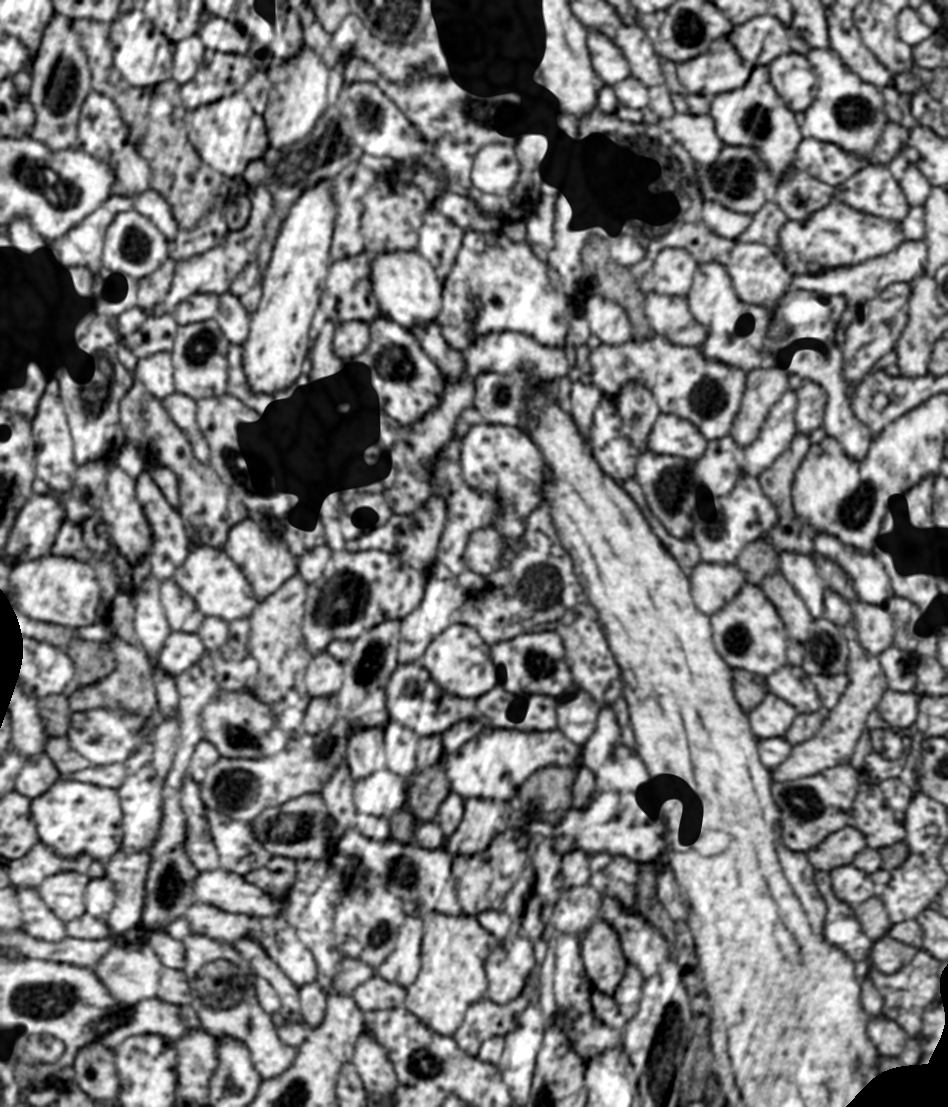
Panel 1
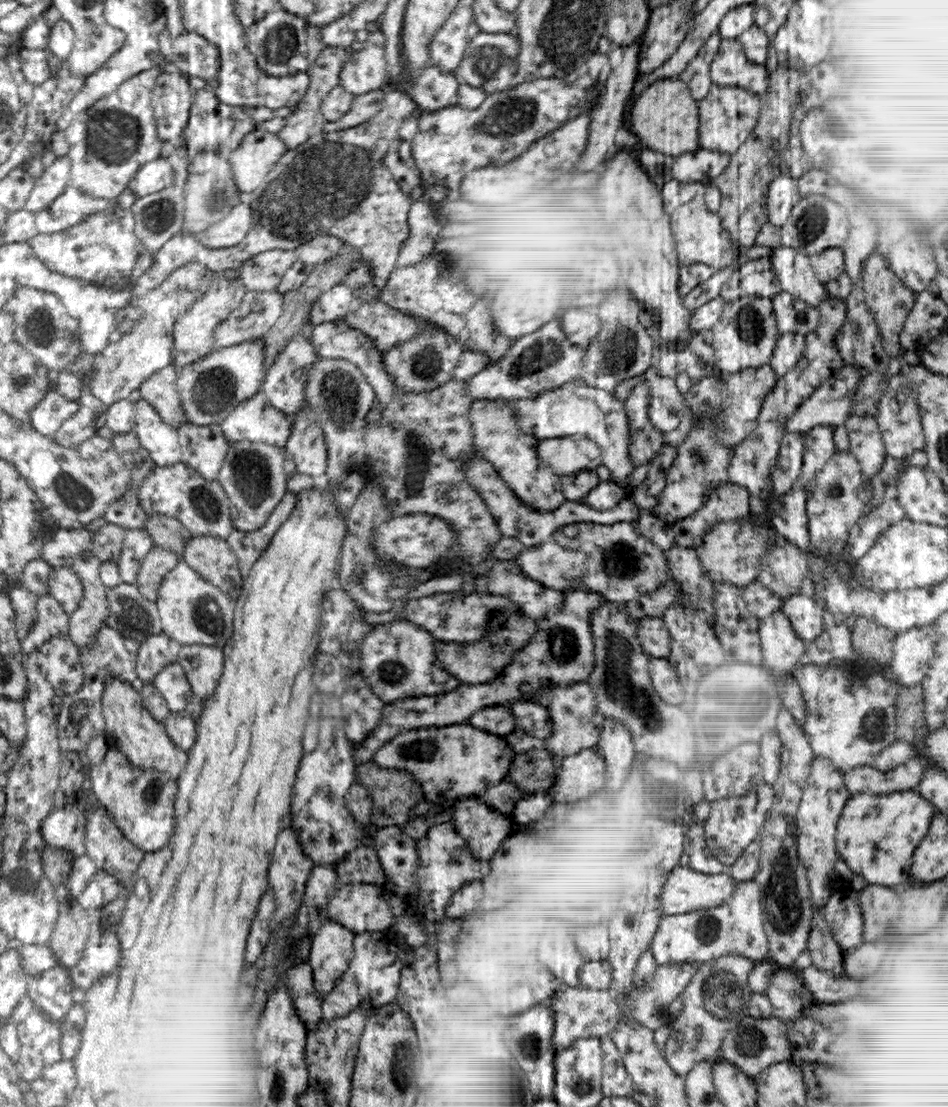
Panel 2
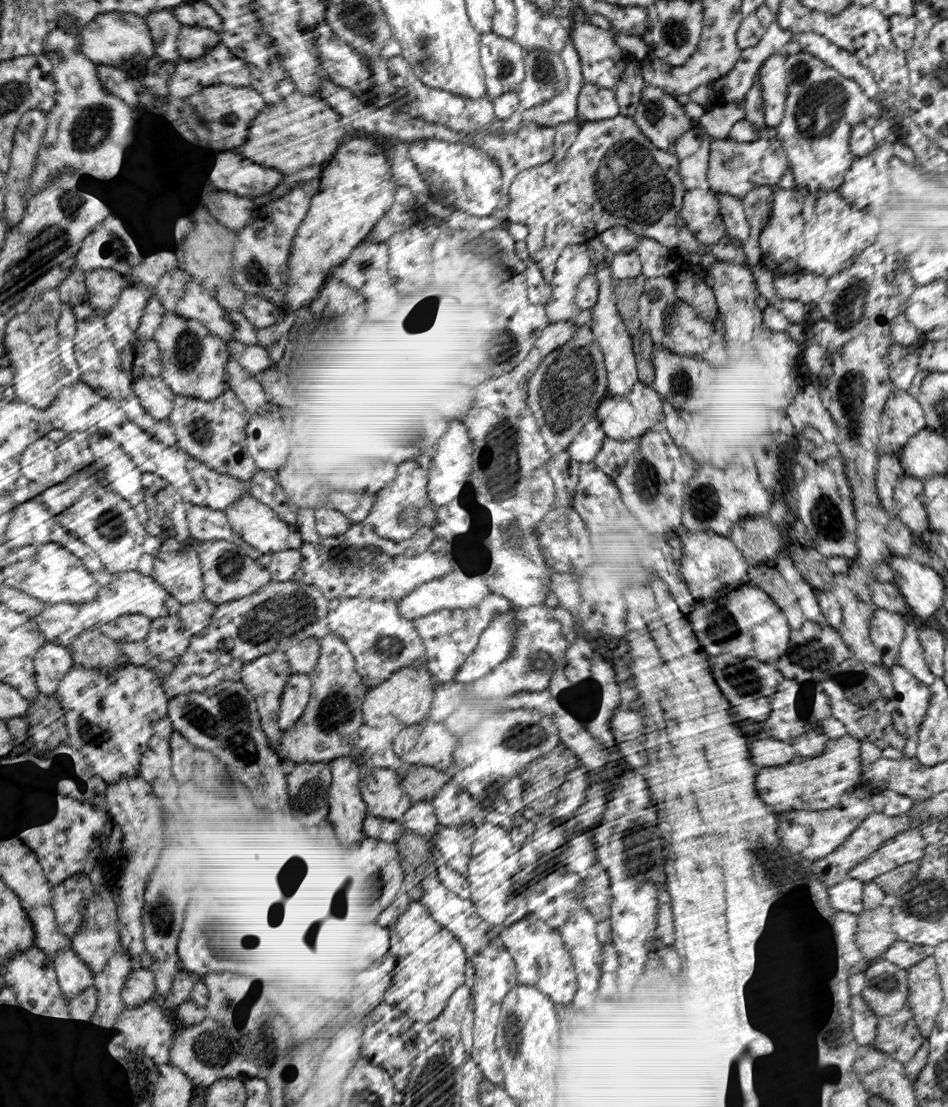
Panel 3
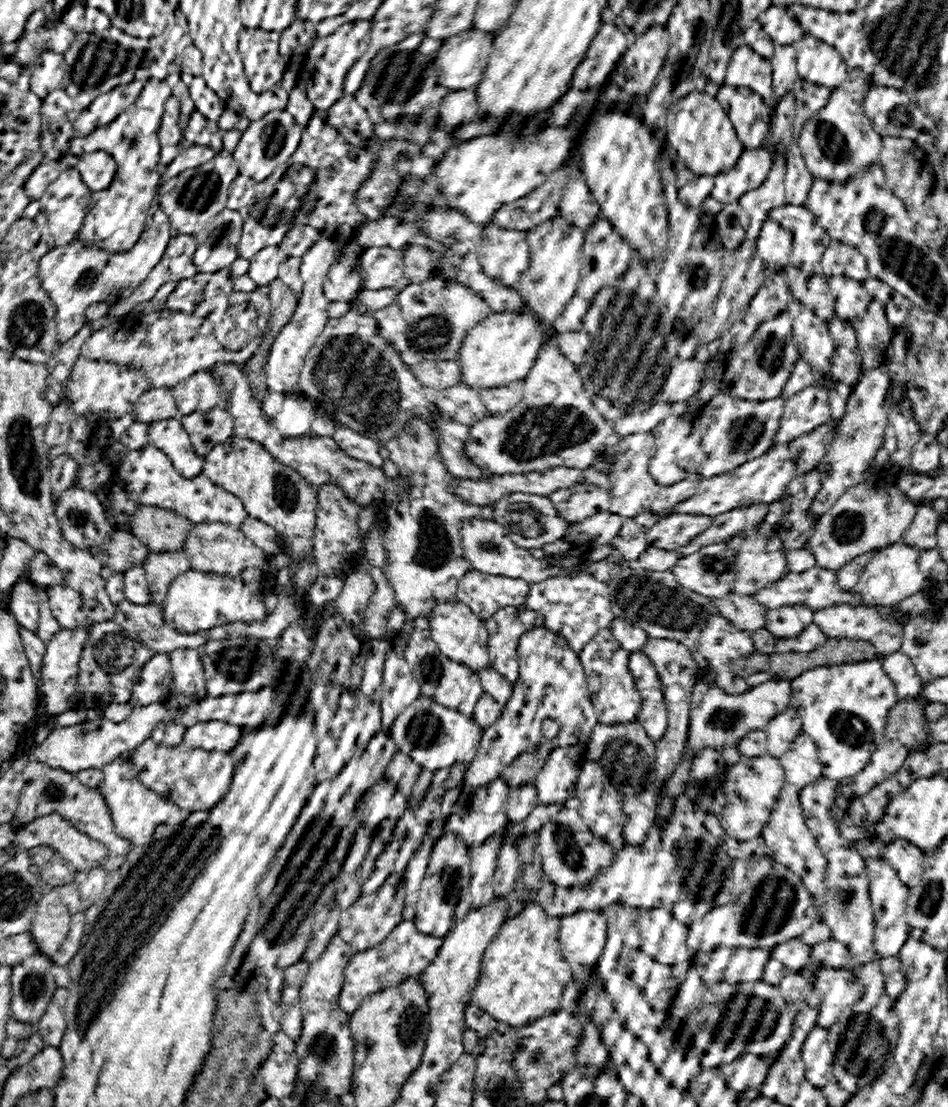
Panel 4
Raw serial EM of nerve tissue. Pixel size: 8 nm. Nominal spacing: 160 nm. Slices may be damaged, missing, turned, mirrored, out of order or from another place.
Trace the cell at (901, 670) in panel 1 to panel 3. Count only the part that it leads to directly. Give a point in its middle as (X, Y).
(913, 659)

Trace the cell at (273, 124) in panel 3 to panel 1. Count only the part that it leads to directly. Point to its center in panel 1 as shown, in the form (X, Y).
(297, 98)

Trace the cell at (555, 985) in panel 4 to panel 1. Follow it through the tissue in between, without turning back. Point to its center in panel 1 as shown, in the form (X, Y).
(453, 975)

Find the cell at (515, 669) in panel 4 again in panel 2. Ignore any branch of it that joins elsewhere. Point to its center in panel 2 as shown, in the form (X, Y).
(462, 620)

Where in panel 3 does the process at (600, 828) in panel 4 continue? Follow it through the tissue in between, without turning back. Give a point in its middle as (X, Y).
(348, 811)

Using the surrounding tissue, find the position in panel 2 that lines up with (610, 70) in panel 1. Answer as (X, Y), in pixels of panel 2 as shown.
(354, 89)

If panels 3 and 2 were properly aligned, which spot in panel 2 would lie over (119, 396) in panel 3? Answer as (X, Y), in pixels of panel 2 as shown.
(818, 363)

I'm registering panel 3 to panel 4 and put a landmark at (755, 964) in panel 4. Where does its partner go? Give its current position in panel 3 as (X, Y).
(221, 991)

